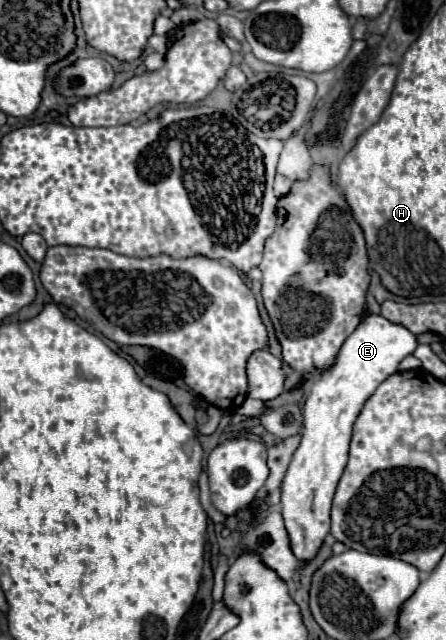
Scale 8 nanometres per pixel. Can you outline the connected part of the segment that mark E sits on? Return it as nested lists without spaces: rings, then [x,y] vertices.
[[[367,314],[361,324],[355,328],[355,332],[343,342],[335,364],[325,370],[323,374],[319,374],[319,378],[313,380],[311,392],[305,400],[305,408],[303,408],[303,432],[301,432],[301,444],[293,454],[293,460],[287,468],[287,474],[283,478],[281,484],[281,504],[283,504],[283,518],[285,518],[285,528],[289,532],[291,538],[291,548],[295,552],[295,556],[301,562],[311,560],[319,546],[323,544],[323,538],[329,534],[329,512],[331,512],[331,500],[337,488],[337,482],[343,474],[343,468],[347,464],[347,452],[349,452],[349,440],[351,440],[351,430],[353,424],[365,404],[365,400],[375,392],[375,388],[389,378],[391,374],[395,374],[399,370],[399,364],[405,356],[413,354],[417,348],[417,334],[409,332],[405,326],[401,324],[393,324],[389,320],[385,320],[381,314]]]

